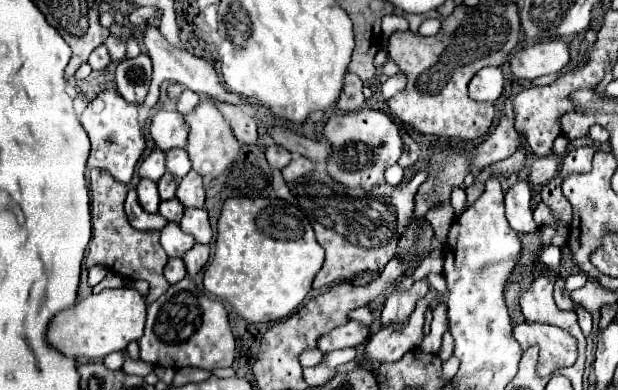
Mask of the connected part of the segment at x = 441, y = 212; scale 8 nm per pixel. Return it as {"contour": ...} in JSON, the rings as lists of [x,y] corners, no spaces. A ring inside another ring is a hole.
{"contour":[[[446,203],[446,205],[438,205],[436,209],[432,209],[428,215],[428,223],[432,225],[432,249],[436,251],[442,251],[444,249],[444,241],[446,241],[446,235],[448,235],[448,229],[454,221],[454,213],[452,213],[452,205]]]}

